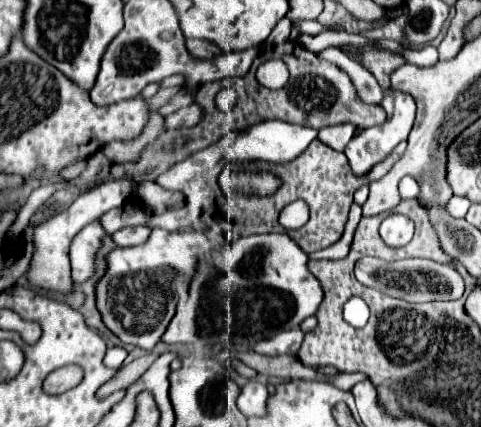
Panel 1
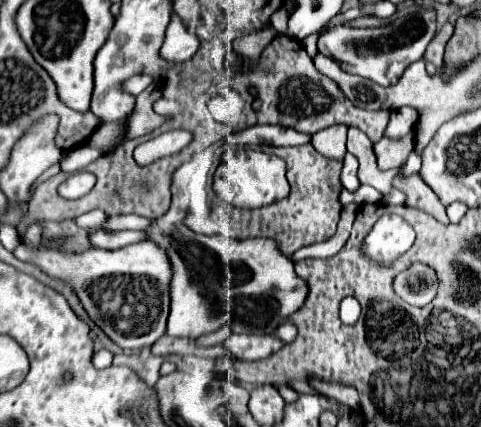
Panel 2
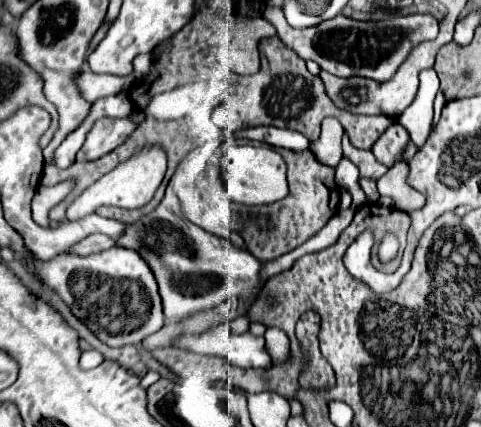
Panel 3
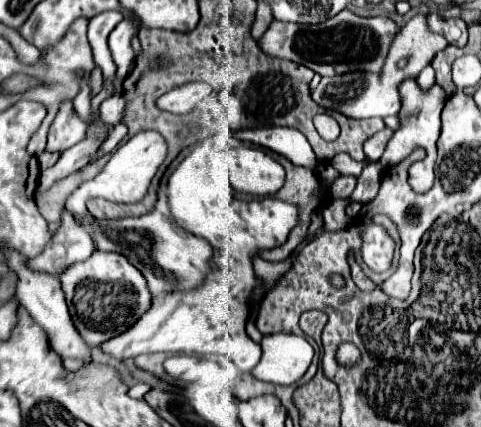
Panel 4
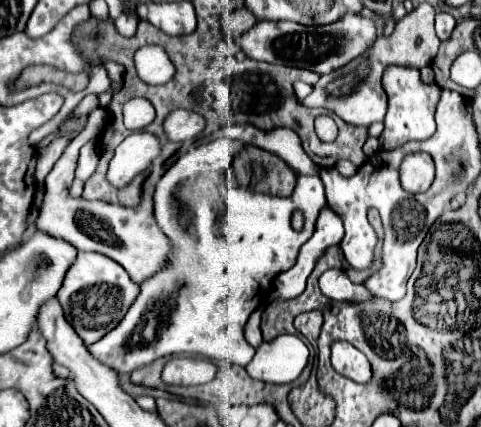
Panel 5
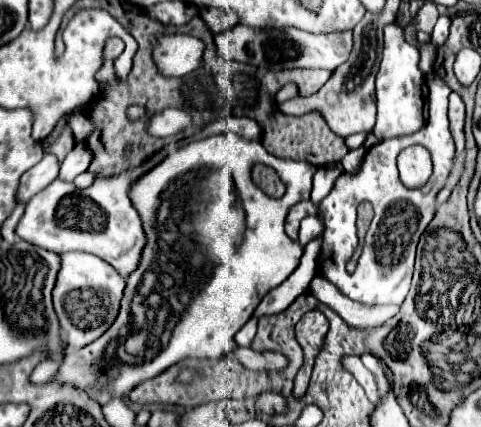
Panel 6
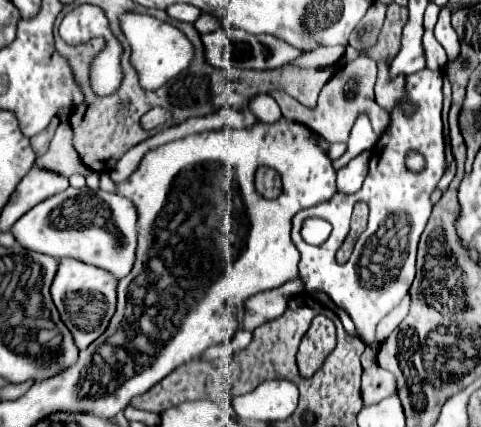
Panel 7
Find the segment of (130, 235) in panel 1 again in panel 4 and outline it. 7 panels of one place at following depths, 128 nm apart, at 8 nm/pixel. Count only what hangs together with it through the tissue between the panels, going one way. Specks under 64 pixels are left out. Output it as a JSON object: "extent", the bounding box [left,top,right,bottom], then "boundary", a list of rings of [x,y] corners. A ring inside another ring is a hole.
{"extent":[26,212,96,276],"boundary":[[[64,212],[62,224],[52,232],[52,240],[44,246],[40,256],[28,258],[26,264],[32,272],[44,272],[50,276],[60,276],[64,268],[86,260],[96,250],[90,234],[76,226],[72,216]]]}

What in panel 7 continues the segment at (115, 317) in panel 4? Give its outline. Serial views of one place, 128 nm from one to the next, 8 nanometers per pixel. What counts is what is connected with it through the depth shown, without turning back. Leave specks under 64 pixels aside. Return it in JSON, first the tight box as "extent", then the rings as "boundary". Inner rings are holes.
{"extent":[50,258,118,350],"boundary":[[[60,258],[50,292],[62,322],[72,332],[74,342],[80,350],[88,348],[108,328],[108,322],[116,310],[116,284],[118,280],[102,268],[84,264],[74,258]]]}

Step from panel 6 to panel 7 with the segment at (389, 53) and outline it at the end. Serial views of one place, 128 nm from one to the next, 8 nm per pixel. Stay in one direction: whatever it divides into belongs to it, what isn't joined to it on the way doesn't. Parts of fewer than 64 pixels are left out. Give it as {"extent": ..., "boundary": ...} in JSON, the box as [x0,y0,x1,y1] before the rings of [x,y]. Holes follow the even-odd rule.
{"extent":[376,62,404,112],"boundary":[[[378,62],[376,102],[390,112],[404,96],[404,76],[398,76],[398,78],[390,80],[388,78],[388,68],[390,68],[388,62]]]}

